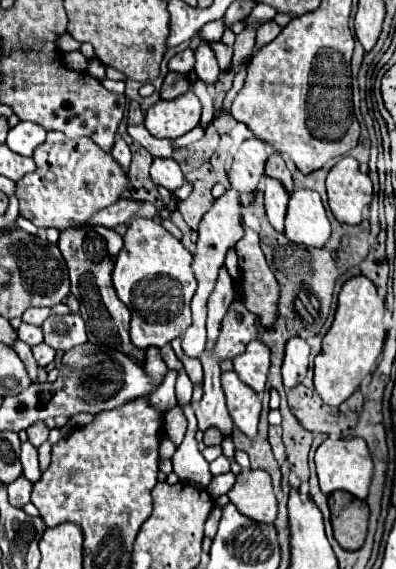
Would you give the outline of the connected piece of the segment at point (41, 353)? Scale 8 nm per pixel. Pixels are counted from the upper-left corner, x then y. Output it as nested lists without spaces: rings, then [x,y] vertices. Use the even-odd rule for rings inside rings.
[[[46,343],[34,345],[34,347],[32,347],[32,353],[34,353],[34,359],[38,361],[40,367],[46,367],[48,363],[52,363],[52,359],[54,359],[54,355],[56,355],[56,351],[50,349]]]

